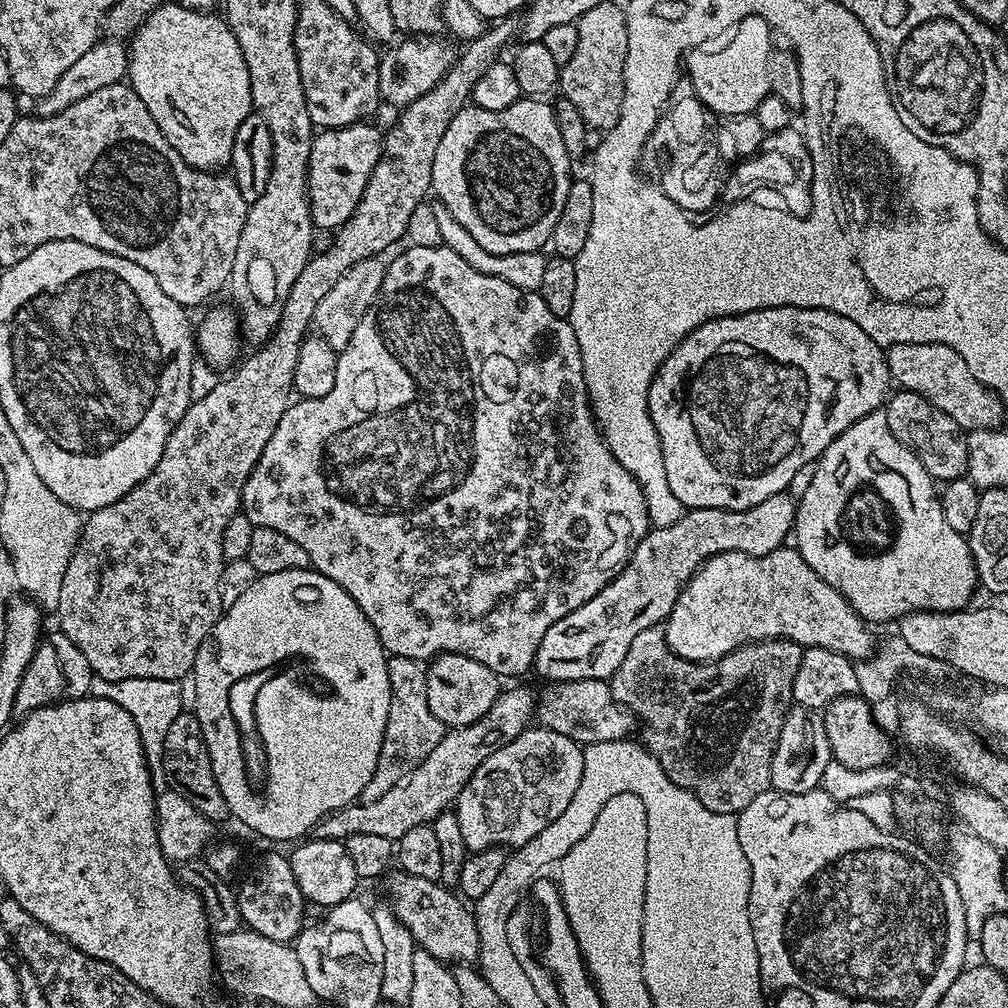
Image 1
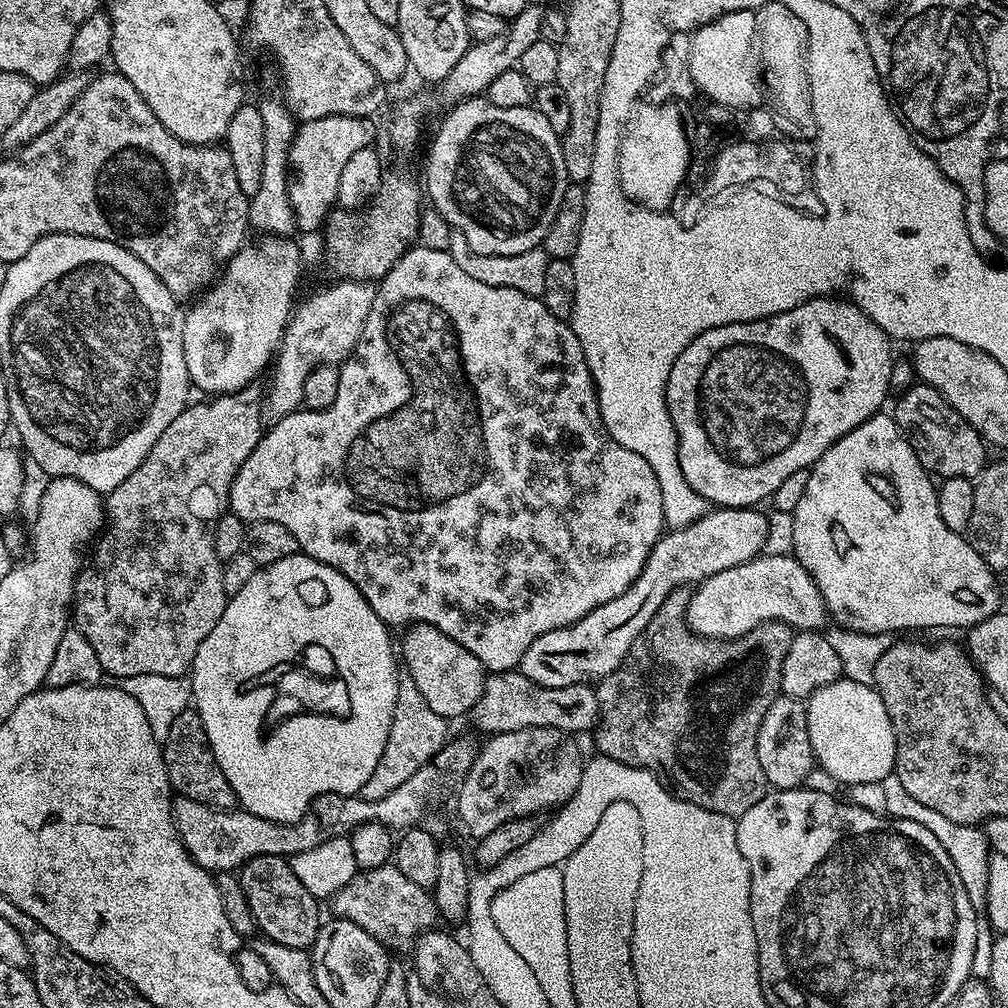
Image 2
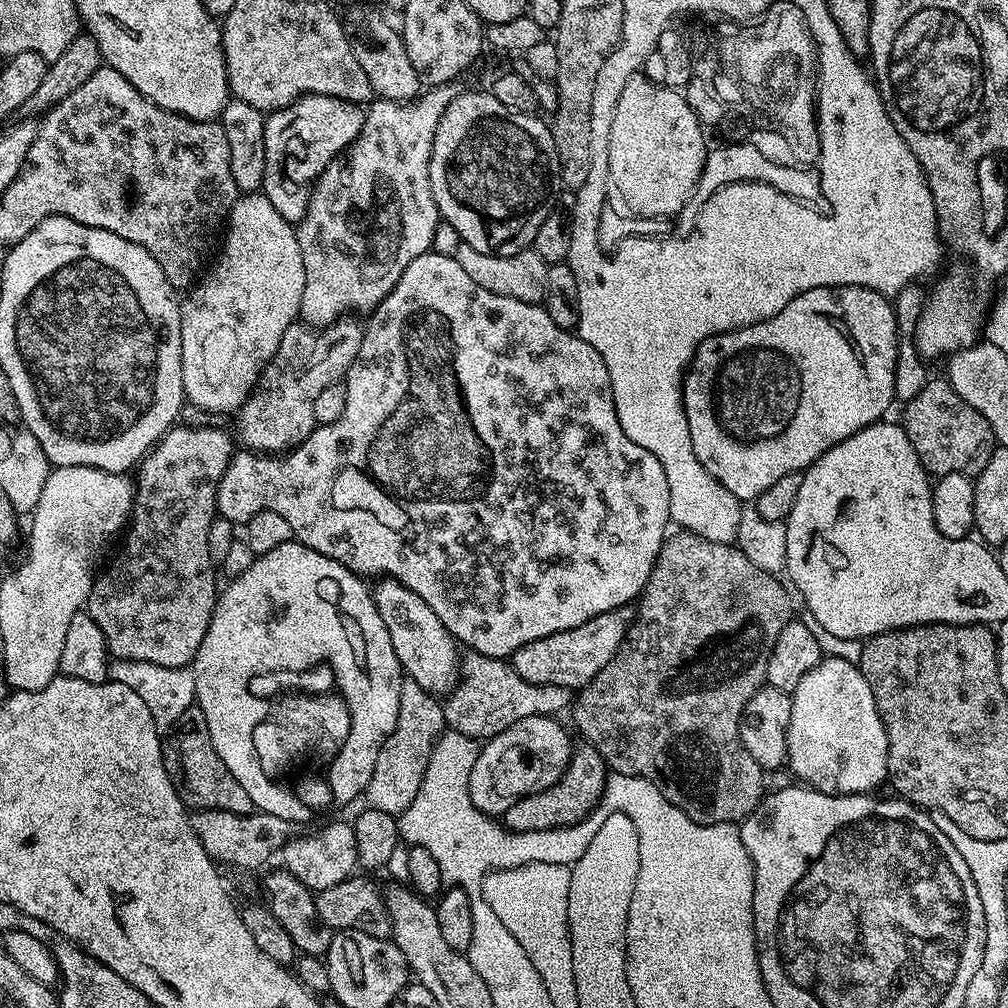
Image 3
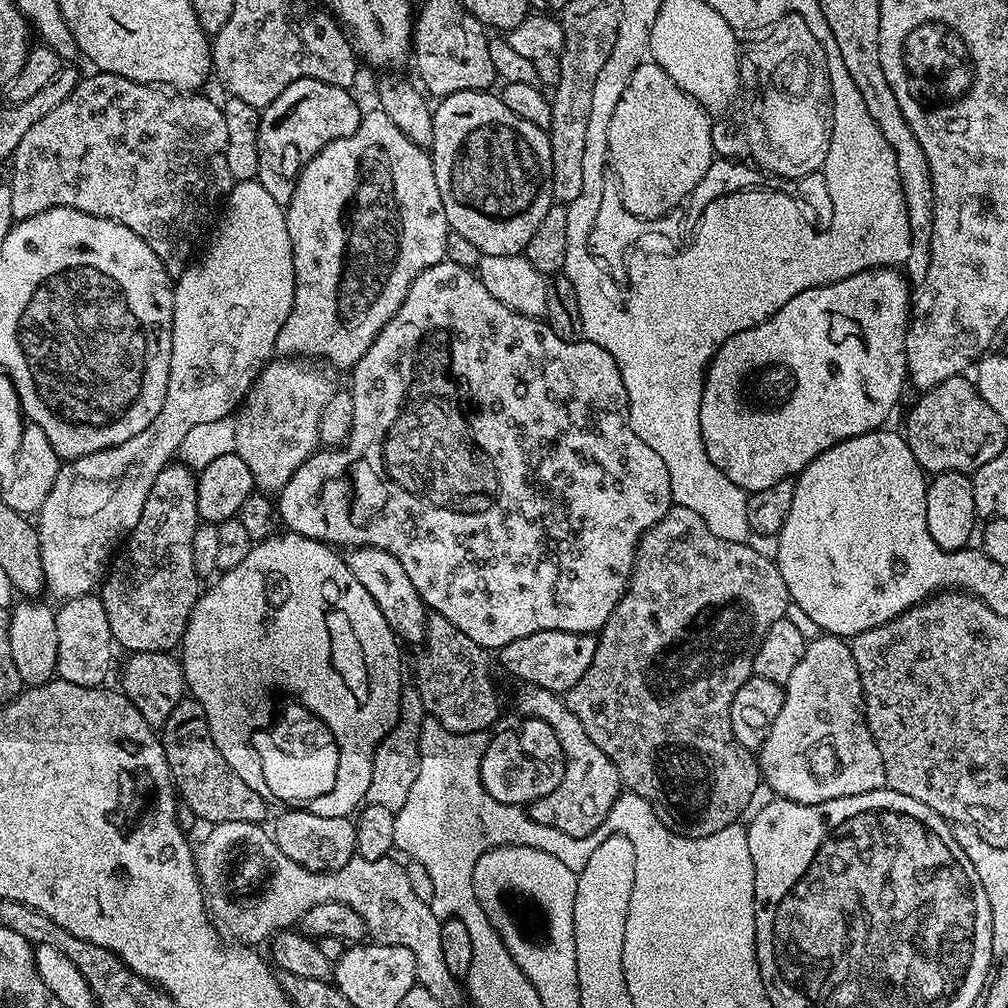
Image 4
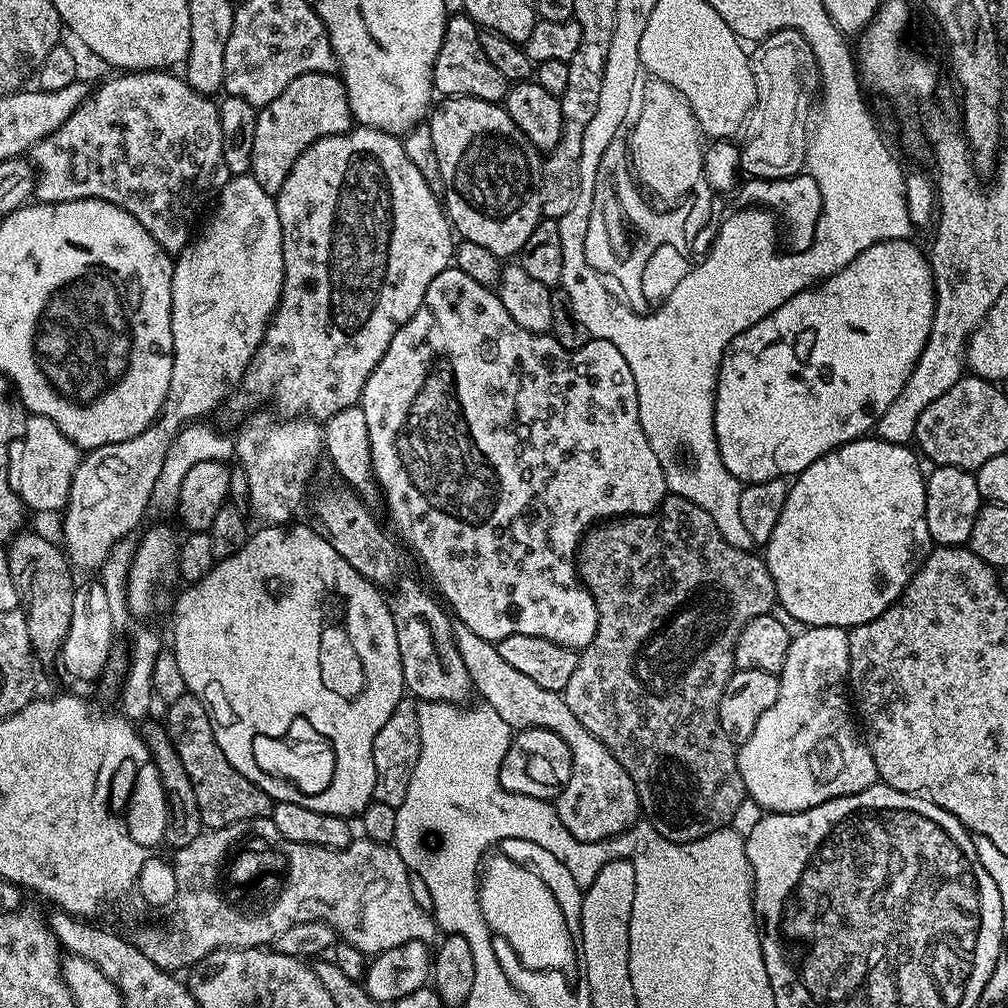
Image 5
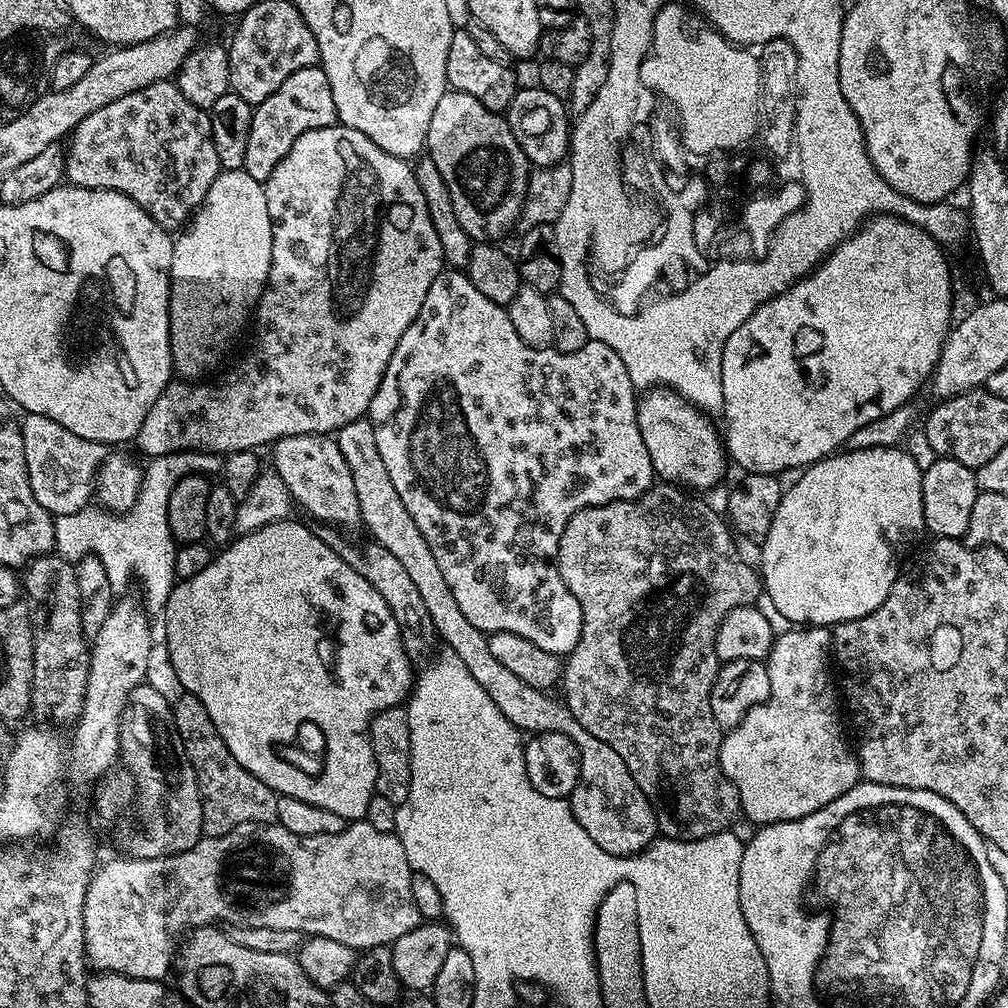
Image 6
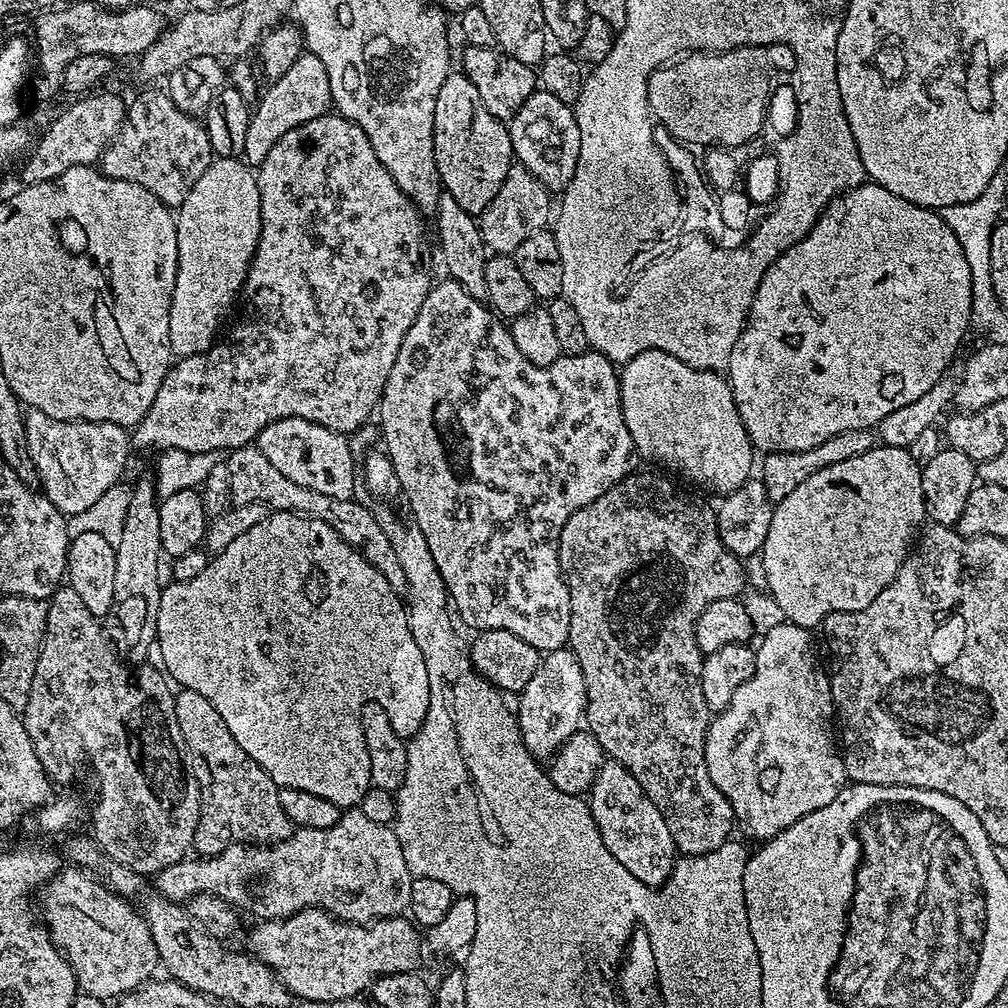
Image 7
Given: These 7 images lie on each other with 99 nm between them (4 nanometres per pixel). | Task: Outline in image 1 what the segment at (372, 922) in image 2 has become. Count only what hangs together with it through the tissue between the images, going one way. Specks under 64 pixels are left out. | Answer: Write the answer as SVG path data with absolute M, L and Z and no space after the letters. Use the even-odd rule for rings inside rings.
M401 870L391 871L387 875L387 880L392 898L390 906L421 951L454 964L472 964L477 961L479 936L476 917L451 889L437 881L418 878Z

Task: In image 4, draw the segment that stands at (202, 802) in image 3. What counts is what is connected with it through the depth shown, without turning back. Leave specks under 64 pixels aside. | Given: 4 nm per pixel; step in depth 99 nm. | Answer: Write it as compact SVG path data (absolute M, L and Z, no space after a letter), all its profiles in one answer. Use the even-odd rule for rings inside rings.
M185 698L174 706L170 718L166 718L164 727L159 729L160 744L166 754L168 769L172 775L172 783L178 793L179 799L200 820L208 820L209 825L222 822L250 822L263 825L268 816L270 805L262 798L222 758L222 750L212 737L212 731L206 718L206 710L198 701Z

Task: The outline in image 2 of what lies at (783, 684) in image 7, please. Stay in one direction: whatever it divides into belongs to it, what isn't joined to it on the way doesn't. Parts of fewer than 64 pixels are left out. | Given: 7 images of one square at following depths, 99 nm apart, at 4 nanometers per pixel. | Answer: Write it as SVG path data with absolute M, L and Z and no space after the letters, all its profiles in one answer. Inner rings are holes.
M841 678L815 688L806 700L806 726L808 727L808 744L812 747L812 759L826 774L830 774L837 785L872 784L879 785L882 778L893 775L896 767L896 739L890 714L876 693L872 684L863 684Z

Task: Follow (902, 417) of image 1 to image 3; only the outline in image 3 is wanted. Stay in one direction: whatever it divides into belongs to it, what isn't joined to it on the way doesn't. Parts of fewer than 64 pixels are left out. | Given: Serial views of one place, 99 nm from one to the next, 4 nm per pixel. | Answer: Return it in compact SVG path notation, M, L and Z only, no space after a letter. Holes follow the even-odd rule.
M929 379L922 387L922 392L912 401L905 403L904 433L910 438L910 446L914 446L914 454L918 454L918 462L933 477L946 474L962 474L975 478L990 462L994 450L998 447L994 430L990 430L990 422L970 406L970 402L962 402L958 394L947 382L947 379Z

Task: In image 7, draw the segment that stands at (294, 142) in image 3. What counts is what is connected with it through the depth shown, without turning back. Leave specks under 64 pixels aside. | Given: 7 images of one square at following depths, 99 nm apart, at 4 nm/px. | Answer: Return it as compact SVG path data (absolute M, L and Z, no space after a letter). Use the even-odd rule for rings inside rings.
M307 50L301 52L281 77L273 79L268 85L269 88L265 92L263 89L262 95L255 101L246 126L243 159L252 166L259 166L264 161L266 154L270 154L270 146L274 146L274 142L278 142L286 130L294 130L314 118L329 115L333 107L326 66L322 66L316 55Z

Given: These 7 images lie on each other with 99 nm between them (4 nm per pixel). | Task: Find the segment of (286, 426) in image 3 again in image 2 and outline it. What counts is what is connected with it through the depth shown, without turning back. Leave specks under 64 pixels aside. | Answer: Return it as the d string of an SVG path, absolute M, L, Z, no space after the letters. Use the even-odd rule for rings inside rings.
M341 280L313 294L309 300L301 299L295 305L292 317L284 327L284 337L271 367L272 381L266 384L262 407L269 421L281 420L303 405L302 390L306 378L319 364L339 365L356 349L362 326L366 326L366 314L374 306L376 284L367 280Z

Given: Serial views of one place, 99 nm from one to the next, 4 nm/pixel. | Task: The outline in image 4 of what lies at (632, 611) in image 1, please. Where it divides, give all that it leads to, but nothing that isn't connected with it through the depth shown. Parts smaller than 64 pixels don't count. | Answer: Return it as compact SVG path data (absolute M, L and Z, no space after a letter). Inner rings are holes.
M538 630L538 634L526 634L526 638L514 638L498 649L500 664L512 676L520 679L521 685L533 684L542 690L557 694L568 692L590 670L596 653L595 635L586 632L563 632L562 630Z

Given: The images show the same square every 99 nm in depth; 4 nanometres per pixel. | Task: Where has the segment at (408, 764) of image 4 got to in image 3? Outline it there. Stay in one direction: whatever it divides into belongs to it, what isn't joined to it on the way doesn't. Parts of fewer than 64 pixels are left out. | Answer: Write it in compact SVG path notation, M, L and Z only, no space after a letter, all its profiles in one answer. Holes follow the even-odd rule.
M407 678L402 682L400 691L404 693L404 708L416 708L416 704L408 704L408 700L424 700L424 704L428 704L428 712L424 712L424 716L416 716L416 720L404 720L404 712L398 710L400 728L408 728L408 732L400 732L400 736L390 734L390 738L386 738L382 750L378 750L374 774L370 774L370 782L362 797L367 807L386 810L386 814L397 818L410 806L410 802L414 802L414 794L418 794L418 786L422 786L422 778L426 774L436 739L446 728L443 707L431 692L422 690L418 682Z

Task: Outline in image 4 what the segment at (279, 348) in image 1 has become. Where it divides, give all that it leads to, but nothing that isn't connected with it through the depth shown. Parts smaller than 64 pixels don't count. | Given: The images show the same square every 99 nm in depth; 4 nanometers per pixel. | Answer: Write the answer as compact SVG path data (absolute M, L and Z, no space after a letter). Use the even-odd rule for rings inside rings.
M173 462L165 466L158 478L154 478L154 486L150 486L150 494L146 494L146 506L142 506L138 526L128 533L122 551L111 561L102 581L98 595L102 606L106 606L113 641L119 647L121 644L125 653L172 652L181 647L188 619L202 591L202 577L194 568L194 530L202 522L198 514L196 477L193 469Z

